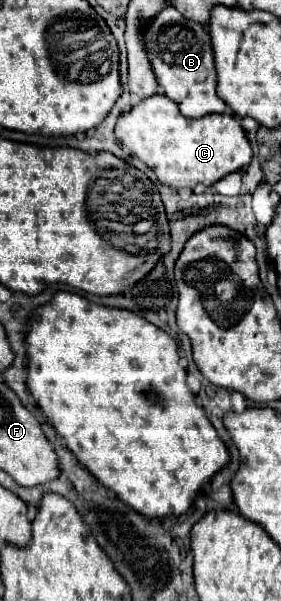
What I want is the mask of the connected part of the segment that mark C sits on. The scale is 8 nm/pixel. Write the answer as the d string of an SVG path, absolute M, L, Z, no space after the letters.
M160 93L140 101L128 113L122 113L114 133L134 157L144 161L156 173L162 185L174 189L194 189L198 183L214 185L224 175L240 171L252 161L252 147L236 117L210 113L200 119L188 119L178 111L174 101Z

